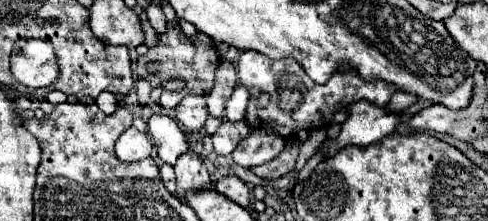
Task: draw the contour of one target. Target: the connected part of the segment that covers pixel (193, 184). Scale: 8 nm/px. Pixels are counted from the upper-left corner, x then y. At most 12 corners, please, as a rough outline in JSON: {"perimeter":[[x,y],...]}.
{"perimeter":[[186,151],[174,165],[180,191],[204,189],[210,175],[204,161]]}

